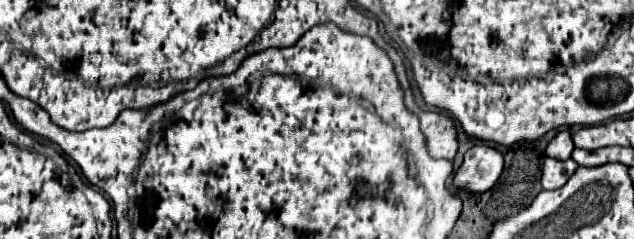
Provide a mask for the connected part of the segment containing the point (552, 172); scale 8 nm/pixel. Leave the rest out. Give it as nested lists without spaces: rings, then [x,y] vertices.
[[[545,159],[543,163],[543,175],[541,175],[541,185],[543,189],[559,189],[567,183],[567,179],[573,175],[577,169],[577,163],[573,159],[557,161],[557,159]]]

